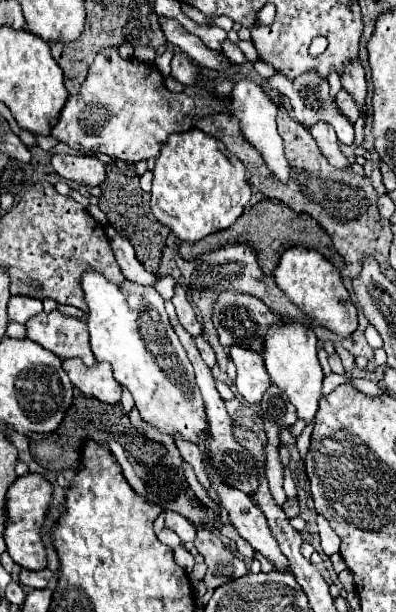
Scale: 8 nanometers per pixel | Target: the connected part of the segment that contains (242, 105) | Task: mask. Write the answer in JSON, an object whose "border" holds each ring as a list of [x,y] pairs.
{"border":[[[244,79],[244,85],[236,83],[236,87],[232,91],[232,101],[226,105],[230,107],[230,113],[240,119],[240,127],[244,131],[244,137],[258,149],[258,153],[262,155],[262,159],[266,161],[270,171],[280,181],[286,181],[286,177],[290,177],[290,165],[286,163],[286,157],[284,157],[282,137],[276,131],[276,107],[270,101],[270,97],[266,95],[266,91],[262,89],[262,85],[258,85],[252,79]]]}

